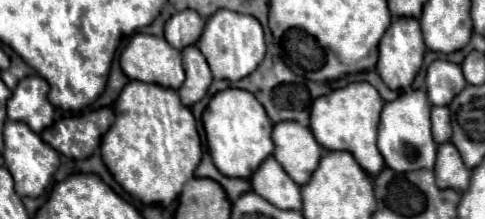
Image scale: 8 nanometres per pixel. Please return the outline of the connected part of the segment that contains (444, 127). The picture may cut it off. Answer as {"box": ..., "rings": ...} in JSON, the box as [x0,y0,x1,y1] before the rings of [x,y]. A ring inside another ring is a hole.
{"box":[432,106,452,145],"rings":[[[448,106],[432,107],[432,135],[438,145],[450,141],[452,127],[450,127],[450,111],[448,111]]]}

